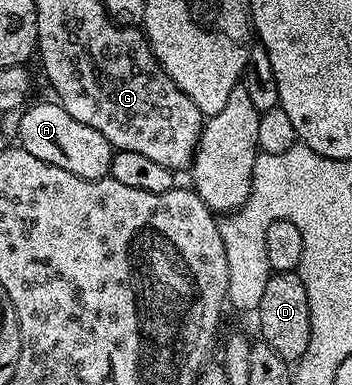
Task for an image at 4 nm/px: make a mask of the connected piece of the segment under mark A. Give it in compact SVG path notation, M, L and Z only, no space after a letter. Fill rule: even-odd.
M57 102L32 104L21 113L23 116L18 120L17 143L21 148L28 150L32 158L60 166L60 170L68 170L68 174L76 174L85 180L105 180L109 177L114 152L108 138L104 138L100 130L92 130L92 126L76 122L76 118L72 118L72 114L68 114L68 110L64 110Z

